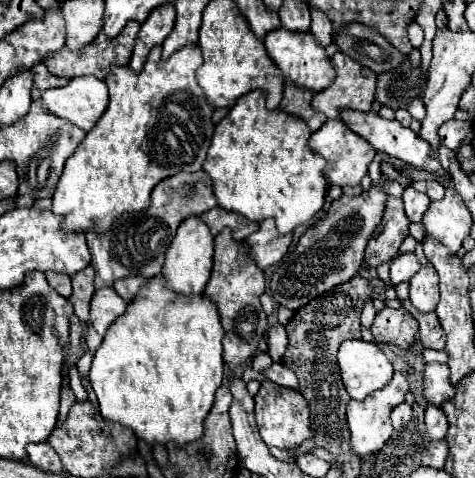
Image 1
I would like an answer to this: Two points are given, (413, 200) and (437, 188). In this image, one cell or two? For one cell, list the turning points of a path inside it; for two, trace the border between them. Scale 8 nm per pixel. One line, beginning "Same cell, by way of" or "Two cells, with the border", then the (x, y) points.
Two cells, with the border (411, 186), (414, 187), (416, 191), (420, 191), (420, 193), (426, 193), (426, 195), (431, 199), (431, 201)

